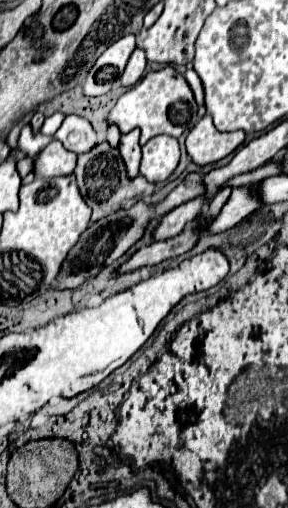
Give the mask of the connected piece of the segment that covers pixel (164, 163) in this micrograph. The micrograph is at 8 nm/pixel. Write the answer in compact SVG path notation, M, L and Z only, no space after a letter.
M159 135L143 147L141 175L151 183L163 183L179 163L179 143L175 137Z

